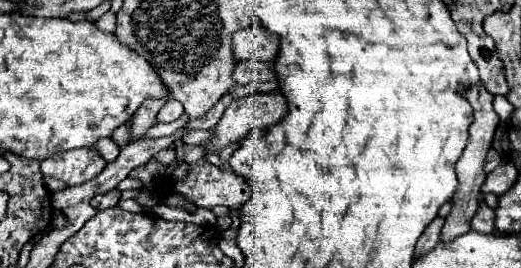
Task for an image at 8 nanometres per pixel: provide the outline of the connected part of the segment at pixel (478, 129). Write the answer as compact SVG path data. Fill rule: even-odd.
M483 83L479 85L473 85L471 89L467 89L465 93L465 99L471 103L473 107L473 113L475 113L475 119L469 127L469 143L461 155L461 159L457 161L457 177L459 177L459 189L453 197L453 209L451 213L447 215L445 219L445 225L443 225L443 237L441 241L451 241L463 233L467 233L471 229L471 219L473 215L477 213L477 199L479 199L479 193L481 193L481 187L485 183L485 171L483 171L483 163L485 163L485 155L491 147L491 139L493 139L493 133L495 133L495 127L499 123L499 117L497 113L493 111L493 95L487 93L487 89L483 89Z

